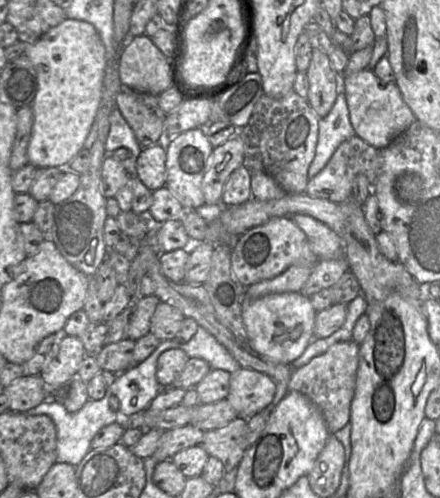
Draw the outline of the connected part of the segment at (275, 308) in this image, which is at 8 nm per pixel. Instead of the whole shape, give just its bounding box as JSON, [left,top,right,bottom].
[242,292,317,364]

